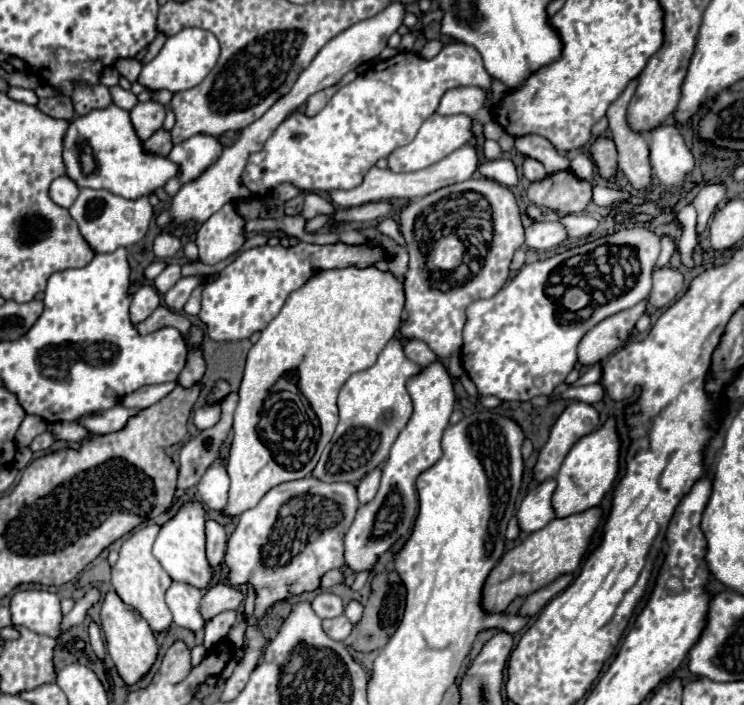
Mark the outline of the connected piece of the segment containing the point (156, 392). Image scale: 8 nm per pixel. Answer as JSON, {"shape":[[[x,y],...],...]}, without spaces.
{"shape":[[[176,383],[146,385],[146,387],[140,387],[138,391],[122,395],[118,405],[126,407],[126,409],[144,409],[144,407],[150,407],[152,403],[158,403],[164,395],[168,395],[168,391],[172,391],[172,387],[176,387]]]}

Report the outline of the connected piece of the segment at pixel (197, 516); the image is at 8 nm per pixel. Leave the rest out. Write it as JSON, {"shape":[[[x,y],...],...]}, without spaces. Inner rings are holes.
{"shape":[[[182,501],[182,505],[178,507],[178,513],[166,521],[160,531],[158,537],[154,541],[152,553],[154,557],[160,561],[160,565],[166,569],[166,573],[182,583],[190,583],[198,589],[206,589],[210,585],[210,579],[214,575],[212,567],[208,567],[206,561],[206,547],[204,547],[204,523],[206,523],[206,511],[202,507],[202,503],[198,501]]]}

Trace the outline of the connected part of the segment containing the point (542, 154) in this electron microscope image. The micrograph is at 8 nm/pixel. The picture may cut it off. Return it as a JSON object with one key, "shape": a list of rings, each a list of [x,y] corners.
{"shape":[[[540,135],[516,137],[516,149],[522,155],[528,155],[528,157],[534,157],[534,159],[540,161],[546,167],[546,171],[560,171],[560,167],[568,167],[570,165],[568,157],[560,155],[552,147],[552,143],[548,143],[548,139],[540,137]]]}

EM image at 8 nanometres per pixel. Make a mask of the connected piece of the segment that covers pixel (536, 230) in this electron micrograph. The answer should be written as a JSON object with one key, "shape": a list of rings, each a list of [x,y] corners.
{"shape":[[[544,221],[544,223],[534,223],[526,229],[526,245],[536,251],[548,251],[568,239],[568,233],[562,223],[558,221]]]}

